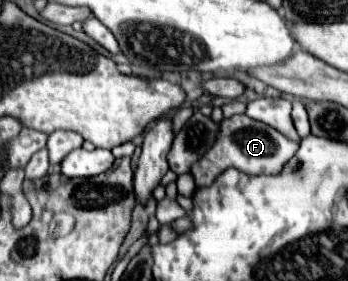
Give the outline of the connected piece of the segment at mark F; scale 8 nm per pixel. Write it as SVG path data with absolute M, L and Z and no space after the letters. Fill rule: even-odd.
M233 115L221 121L221 133L217 137L217 143L203 155L203 159L193 163L191 173L199 187L211 185L213 179L229 167L235 167L249 175L261 175L261 173L269 175L273 171L277 173L297 153L297 147L299 147L297 141L287 139L285 135L277 133L277 129L261 121L249 119L247 115Z

